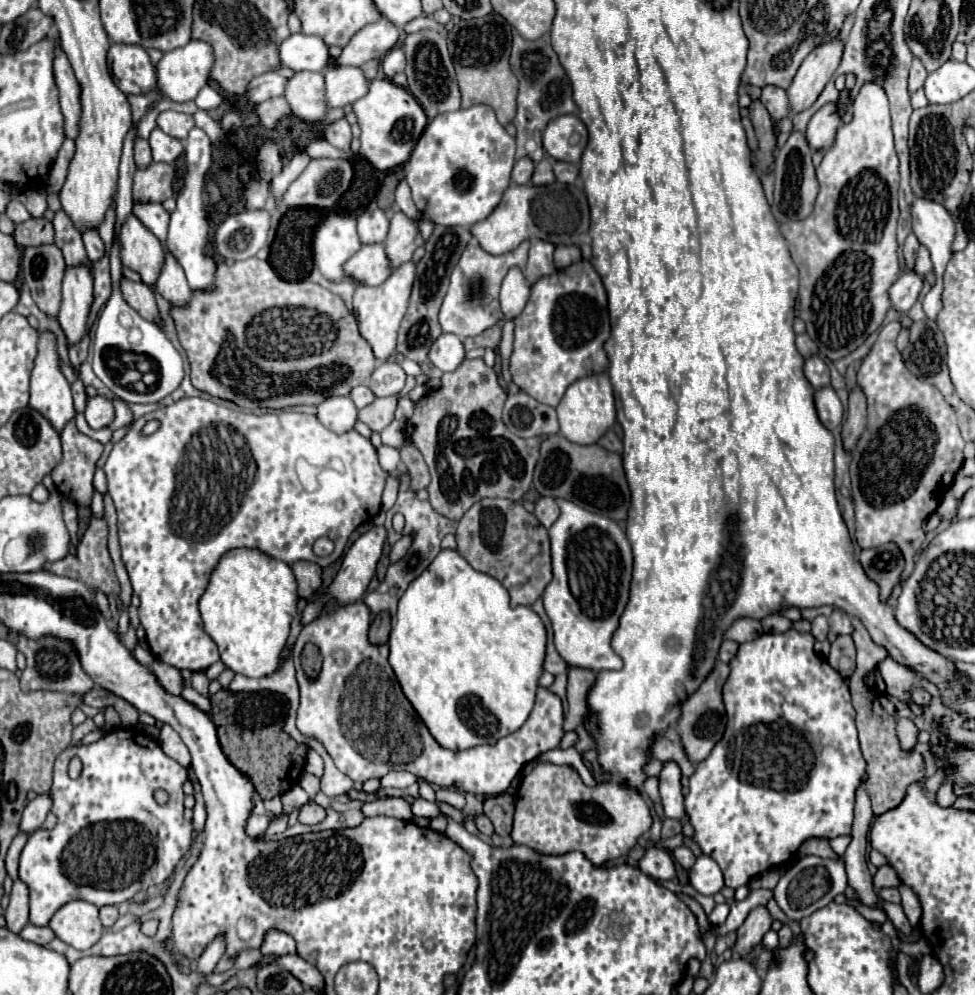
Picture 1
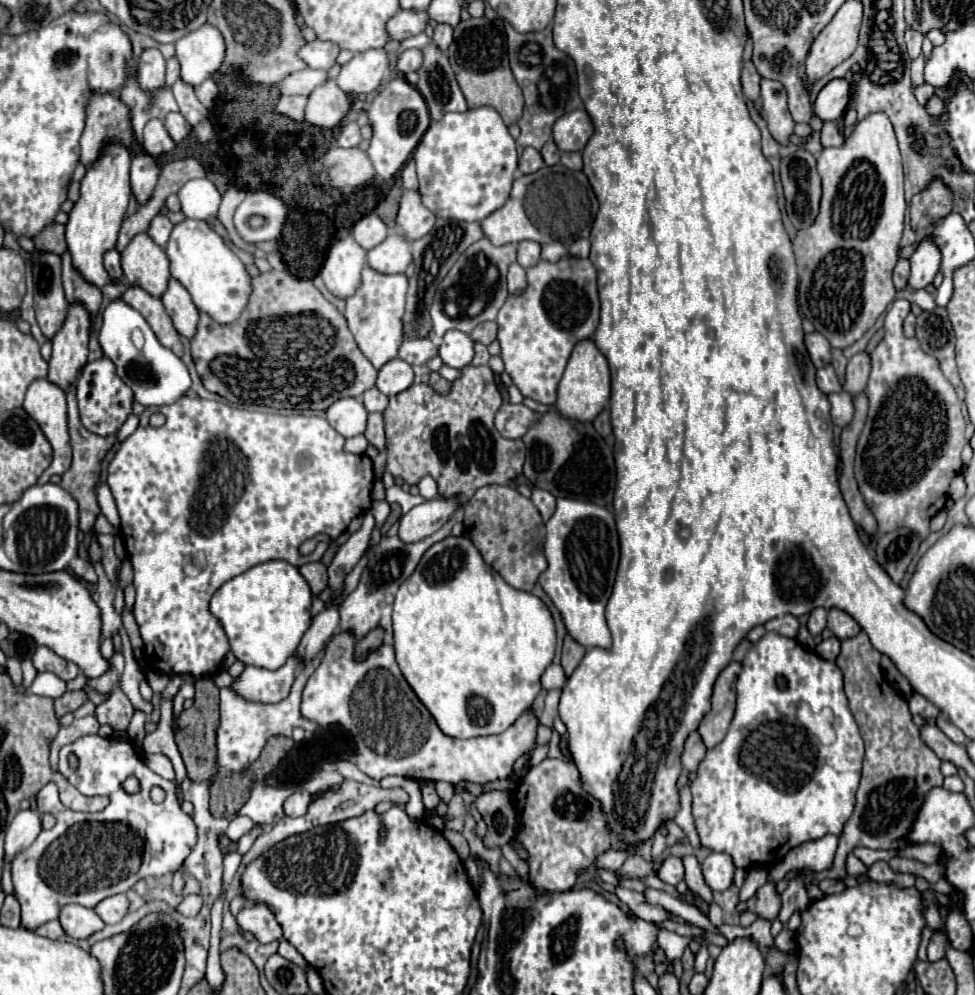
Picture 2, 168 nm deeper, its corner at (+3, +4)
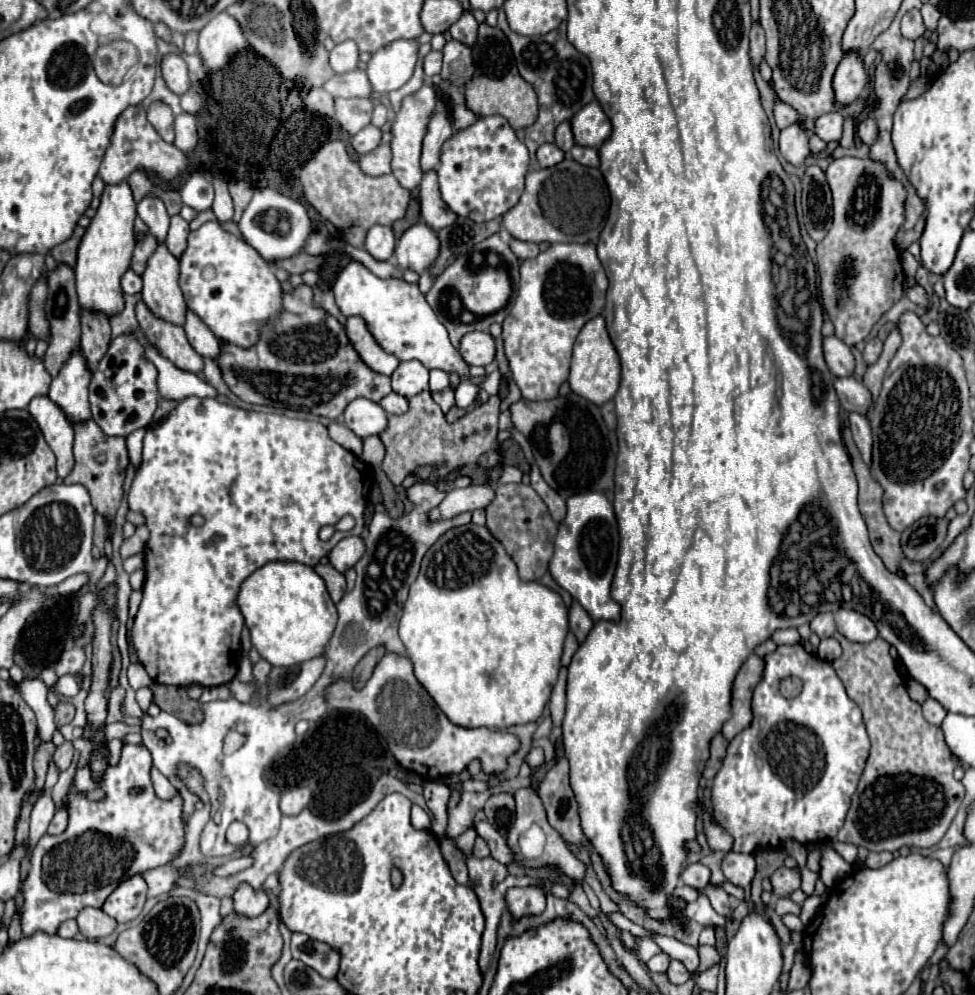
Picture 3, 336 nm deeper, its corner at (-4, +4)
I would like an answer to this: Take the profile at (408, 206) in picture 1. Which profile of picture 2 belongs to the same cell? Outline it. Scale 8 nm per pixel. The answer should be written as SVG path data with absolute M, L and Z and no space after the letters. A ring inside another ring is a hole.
M408 162L402 170L402 184L404 188L418 188L418 178L416 178L416 170L414 170L414 162Z

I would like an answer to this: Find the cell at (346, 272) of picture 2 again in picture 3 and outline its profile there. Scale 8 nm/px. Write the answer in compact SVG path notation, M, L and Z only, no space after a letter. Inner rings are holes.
M351 260L337 276L333 284L333 294L337 300L337 306L345 316L361 316L365 318L371 334L381 344L381 348L389 354L395 354L399 360L419 360L429 370L445 370L445 372L457 372L463 382L463 400L457 400L459 408L469 408L477 394L479 386L469 382L469 368L459 356L457 348L449 342L445 326L439 322L439 318L433 314L431 306L427 304L425 296L421 294L417 284L409 284L405 280L393 282L377 278L373 272L369 272L361 262Z

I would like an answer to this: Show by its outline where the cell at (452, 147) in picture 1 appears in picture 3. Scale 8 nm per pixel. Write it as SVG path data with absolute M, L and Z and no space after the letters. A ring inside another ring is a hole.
M481 116L475 124L471 124L465 130L453 132L449 140L441 146L439 166L437 166L437 180L443 202L453 210L457 216L471 218L473 222L489 222L493 218L501 218L509 208L513 208L519 202L519 196L525 188L525 174L529 164L529 152L527 146L515 136L515 130L509 126L509 122L503 116Z

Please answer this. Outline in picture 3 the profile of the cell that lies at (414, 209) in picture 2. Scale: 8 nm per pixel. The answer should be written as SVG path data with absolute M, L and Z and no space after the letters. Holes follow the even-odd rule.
M429 172L423 174L423 180L419 184L419 206L421 206L421 220L431 230L441 230L445 226L451 226L455 222L455 214L441 202L439 186L437 186L437 174Z

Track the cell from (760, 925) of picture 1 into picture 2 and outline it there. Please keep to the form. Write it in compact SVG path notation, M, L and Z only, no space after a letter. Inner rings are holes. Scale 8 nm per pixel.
M768 878L768 882L764 886L758 888L756 896L750 898L748 902L742 902L738 906L740 912L744 910L754 910L760 918L768 918L768 920L774 920L778 916L778 910L780 910L782 902L780 902L780 894L776 892L776 882L772 878Z

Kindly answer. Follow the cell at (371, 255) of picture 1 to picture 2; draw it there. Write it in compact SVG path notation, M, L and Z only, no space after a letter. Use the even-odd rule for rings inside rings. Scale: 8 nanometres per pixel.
M392 232L380 246L368 252L368 266L384 274L398 274L412 262L410 242L400 232Z

